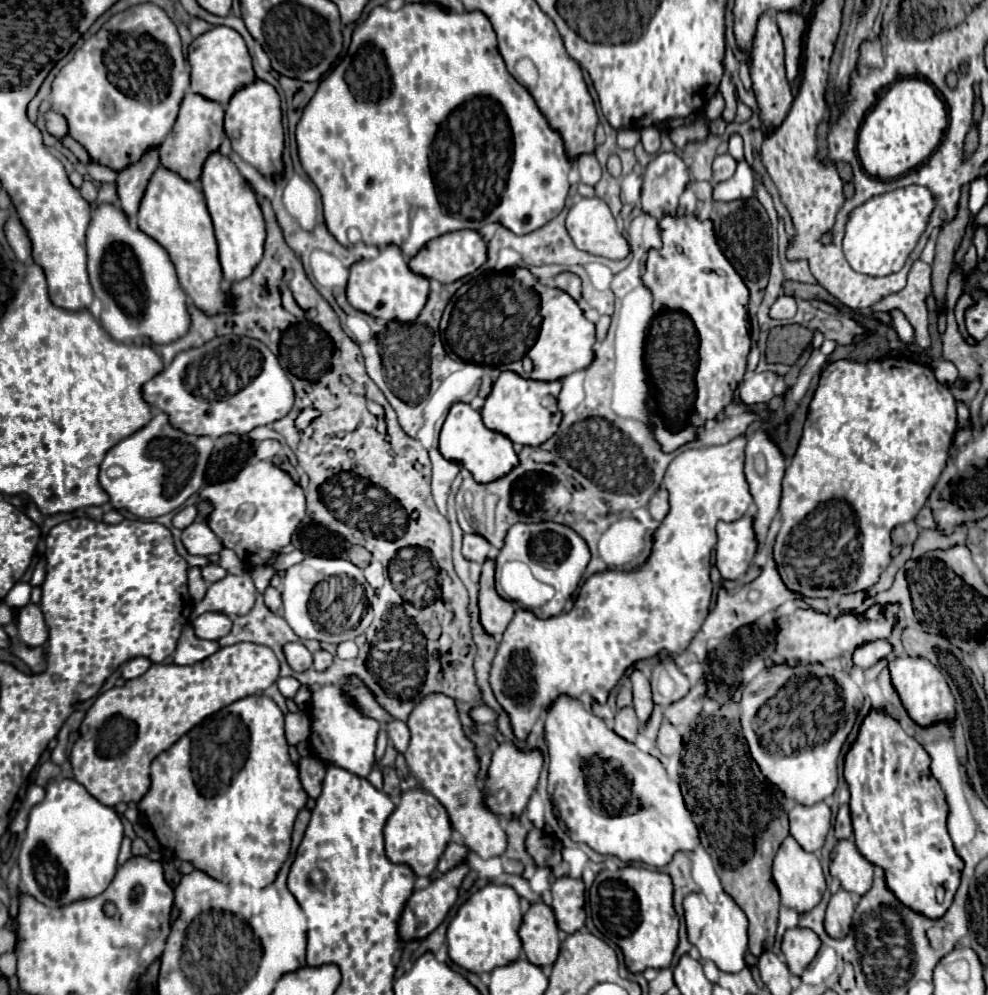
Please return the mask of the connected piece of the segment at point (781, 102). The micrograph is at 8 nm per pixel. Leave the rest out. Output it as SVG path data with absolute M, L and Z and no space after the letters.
M769 13L761 15L761 19L757 21L757 31L755 31L755 37L753 37L753 43L749 49L749 73L751 73L751 81L753 81L753 93L755 93L757 105L759 105L759 119L763 123L761 129L763 129L763 135L769 135L783 123L783 119L793 103L791 87L789 87L789 81L785 75L783 37L781 37L781 31L779 31L775 19Z

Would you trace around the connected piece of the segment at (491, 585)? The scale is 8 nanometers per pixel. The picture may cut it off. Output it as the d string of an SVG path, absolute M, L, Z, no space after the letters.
M487 559L483 563L481 581L479 581L479 621L485 633L495 637L507 629L509 621L515 615L515 605L497 595L493 571L495 571L495 563Z

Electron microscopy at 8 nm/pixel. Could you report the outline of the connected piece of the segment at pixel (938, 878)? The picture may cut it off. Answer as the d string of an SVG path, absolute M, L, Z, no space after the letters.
M871 709L859 727L859 735L845 755L845 779L851 791L851 817L855 831L855 845L865 859L873 865L883 867L889 889L897 895L901 903L913 911L939 919L949 909L953 895L959 887L959 877L963 871L963 861L955 853L951 837L947 833L947 801L937 779L929 771L929 753L909 737L897 719L885 711Z

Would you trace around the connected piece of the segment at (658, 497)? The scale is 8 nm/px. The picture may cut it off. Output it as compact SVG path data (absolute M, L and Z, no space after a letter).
M659 489L651 497L651 501L649 501L649 513L651 513L651 517L655 521L663 521L663 517L669 513L669 499L667 497L669 497L667 489Z

